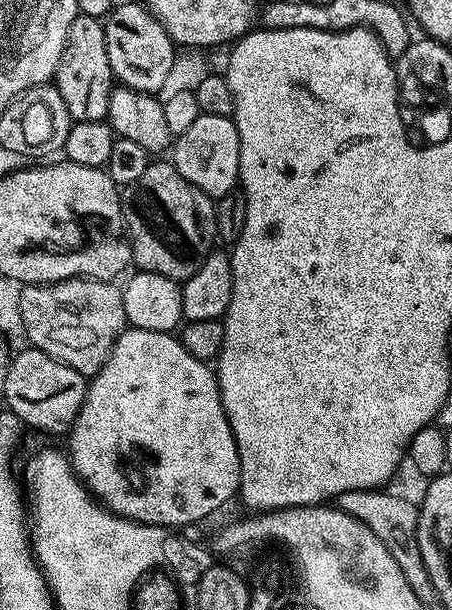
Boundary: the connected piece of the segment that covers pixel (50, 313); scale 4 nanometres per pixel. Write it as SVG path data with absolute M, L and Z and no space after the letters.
M68 277L65 281L51 281L49 283L41 283L39 285L21 286L22 294L18 297L18 313L22 316L22 329L26 332L26 337L33 348L44 351L48 355L52 355L52 359L63 361L68 367L72 367L76 371L80 371L83 375L93 375L101 369L103 362L106 361L107 355L110 353L111 346L114 345L115 338L127 326L127 319L124 315L124 299L122 298L121 288L117 284L108 281L96 281L93 277Z

